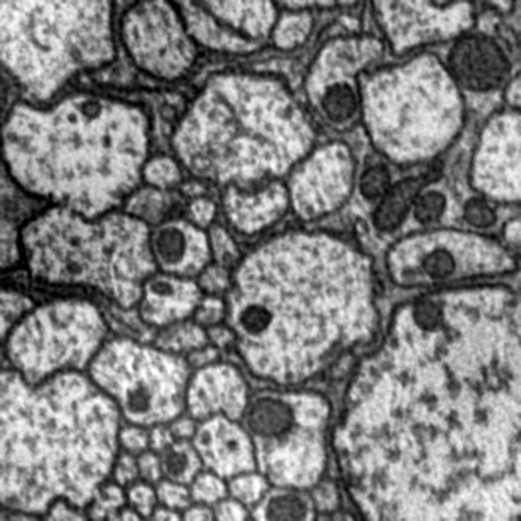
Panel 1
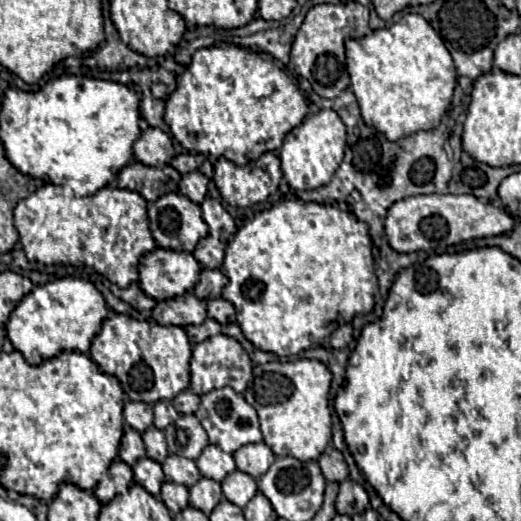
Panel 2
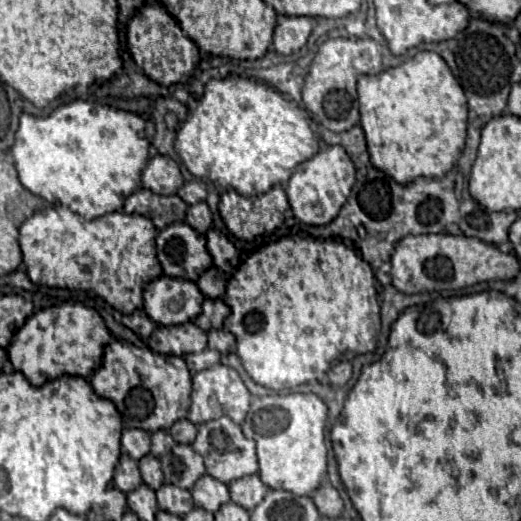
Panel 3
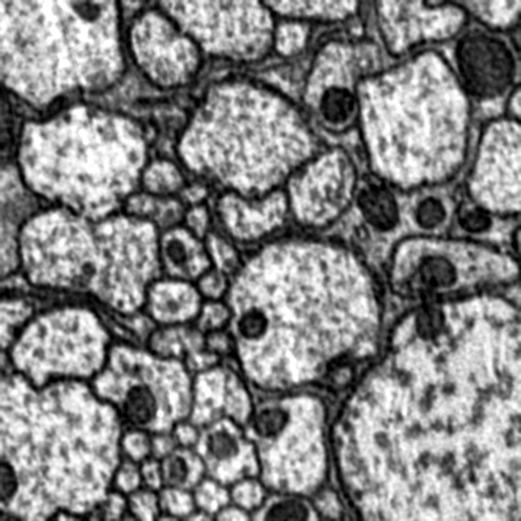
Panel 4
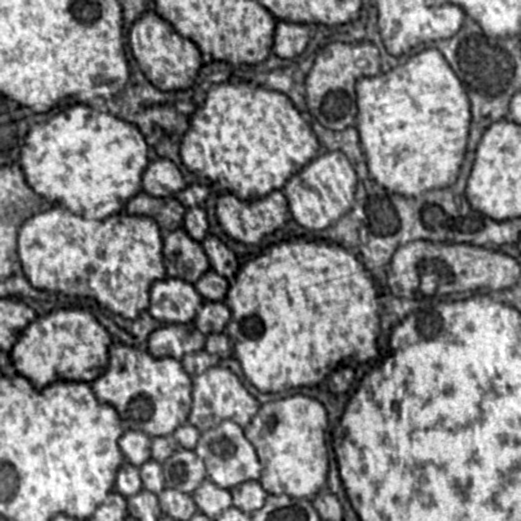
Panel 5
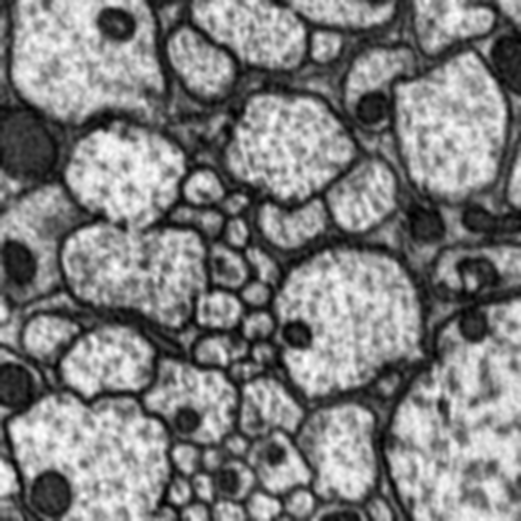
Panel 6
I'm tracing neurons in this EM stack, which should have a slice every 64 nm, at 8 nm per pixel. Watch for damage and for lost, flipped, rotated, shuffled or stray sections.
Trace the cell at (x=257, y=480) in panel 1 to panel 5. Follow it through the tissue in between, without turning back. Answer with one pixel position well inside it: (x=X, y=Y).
(x=250, y=496)

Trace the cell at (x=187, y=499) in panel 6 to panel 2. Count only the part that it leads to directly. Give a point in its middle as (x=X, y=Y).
(x=131, y=448)

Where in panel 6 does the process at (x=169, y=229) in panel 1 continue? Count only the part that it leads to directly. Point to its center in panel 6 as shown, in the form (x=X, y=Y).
(x=227, y=269)

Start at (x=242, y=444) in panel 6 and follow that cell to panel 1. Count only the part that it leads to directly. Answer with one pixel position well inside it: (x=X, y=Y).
(x=184, y=428)

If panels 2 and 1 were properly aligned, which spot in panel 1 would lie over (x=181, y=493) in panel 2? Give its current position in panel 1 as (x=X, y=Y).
(x=174, y=520)

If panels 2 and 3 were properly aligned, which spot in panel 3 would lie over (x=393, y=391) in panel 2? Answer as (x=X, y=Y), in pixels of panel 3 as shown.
(x=390, y=427)

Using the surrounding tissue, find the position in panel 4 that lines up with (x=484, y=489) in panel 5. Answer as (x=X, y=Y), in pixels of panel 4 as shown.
(x=484, y=489)

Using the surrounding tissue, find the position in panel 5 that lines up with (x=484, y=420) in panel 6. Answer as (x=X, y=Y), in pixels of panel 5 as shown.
(x=436, y=421)

